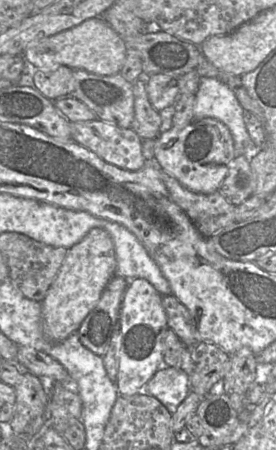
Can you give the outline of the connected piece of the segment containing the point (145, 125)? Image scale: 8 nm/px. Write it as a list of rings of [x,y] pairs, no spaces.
[[[146,79],[133,83],[134,119],[131,128],[142,139],[156,139],[160,133],[161,116],[150,104],[146,92]]]

